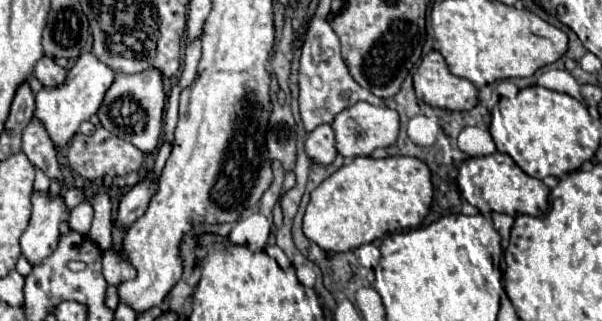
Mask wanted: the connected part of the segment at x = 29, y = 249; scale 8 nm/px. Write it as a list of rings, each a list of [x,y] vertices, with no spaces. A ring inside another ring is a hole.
[[[46,193],[32,195],[32,219],[20,237],[22,255],[32,267],[40,265],[52,249],[56,249],[56,241],[60,237],[58,227],[64,219],[68,219],[68,213],[60,197],[48,201]]]

